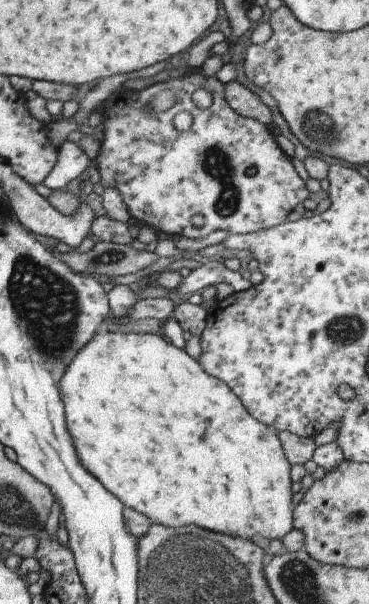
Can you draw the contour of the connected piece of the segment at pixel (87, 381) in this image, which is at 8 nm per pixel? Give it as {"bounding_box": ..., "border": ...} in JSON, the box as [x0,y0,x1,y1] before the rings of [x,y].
{"bounding_box":[62,330,293,540],"border":[[[105,330],[100,333],[94,340],[92,340],[79,354],[73,364],[69,367],[69,372],[66,374],[66,381],[62,383],[62,389],[66,389],[66,409],[70,413],[70,429],[74,429],[73,436],[78,437],[78,449],[82,449],[82,461],[86,461],[86,465],[90,465],[90,471],[95,473],[118,497],[121,497],[128,507],[132,507],[140,513],[149,517],[154,524],[162,524],[165,526],[172,526],[173,528],[179,528],[182,526],[197,525],[211,532],[216,532],[225,536],[239,537],[245,540],[251,540],[252,537],[264,537],[264,539],[282,539],[287,533],[293,530],[293,507],[292,503],[292,484],[293,477],[291,476],[291,463],[286,457],[285,451],[283,450],[281,441],[278,437],[278,431],[274,431],[271,426],[266,425],[264,422],[258,420],[246,409],[244,405],[240,403],[239,397],[236,397],[232,393],[232,389],[224,383],[224,381],[218,381],[214,377],[210,377],[210,373],[204,369],[205,366],[201,364],[200,360],[194,359],[188,351],[184,348],[176,347],[172,340],[166,335],[154,335],[154,334],[136,334],[136,333],[107,333]]]}

